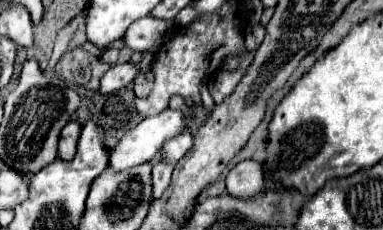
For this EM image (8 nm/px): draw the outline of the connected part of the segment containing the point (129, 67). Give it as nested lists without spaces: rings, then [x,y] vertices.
[[[146,52],[144,54],[144,60],[140,64],[130,64],[130,62],[124,62],[124,64],[116,64],[112,66],[100,80],[100,94],[104,96],[110,96],[114,92],[118,92],[120,88],[124,88],[126,84],[130,84],[134,80],[134,76],[138,72],[150,72],[152,68],[152,52]]]

